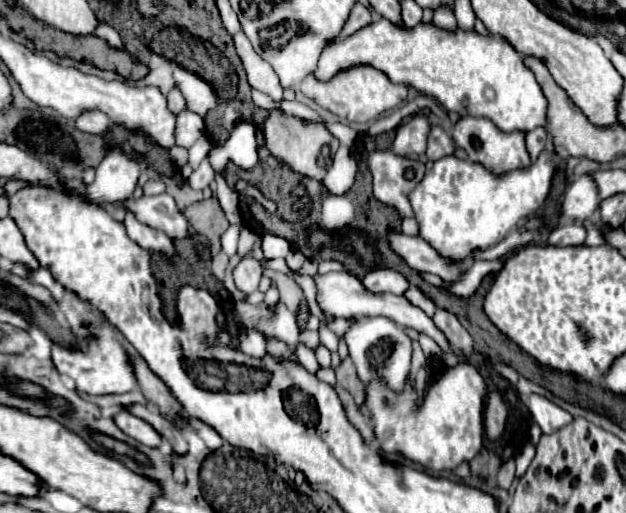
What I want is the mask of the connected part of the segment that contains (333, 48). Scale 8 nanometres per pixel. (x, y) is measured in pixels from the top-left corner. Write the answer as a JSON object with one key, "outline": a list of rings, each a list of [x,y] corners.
{"outline":[[[381,18],[379,22],[373,22],[343,40],[329,42],[321,52],[321,58],[313,74],[319,82],[327,82],[337,72],[349,70],[351,66],[373,66],[385,72],[391,82],[407,84],[423,94],[431,94],[447,110],[453,110],[461,116],[481,116],[491,120],[501,132],[529,132],[535,126],[547,124],[547,100],[543,98],[543,92],[535,82],[535,76],[531,74],[531,70],[523,66],[523,56],[517,50],[513,50],[513,46],[501,36],[481,36],[473,30],[465,32],[459,28],[455,32],[447,32],[439,30],[435,24],[423,22],[415,28],[399,28]]]}

